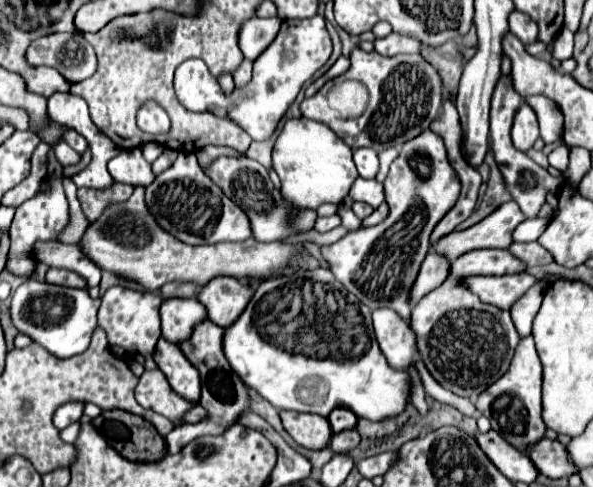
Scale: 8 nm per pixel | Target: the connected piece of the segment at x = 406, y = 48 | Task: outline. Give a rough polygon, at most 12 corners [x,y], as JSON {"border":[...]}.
{"border":[[391,33],[375,41],[381,55],[419,53],[423,45],[411,37]]}

